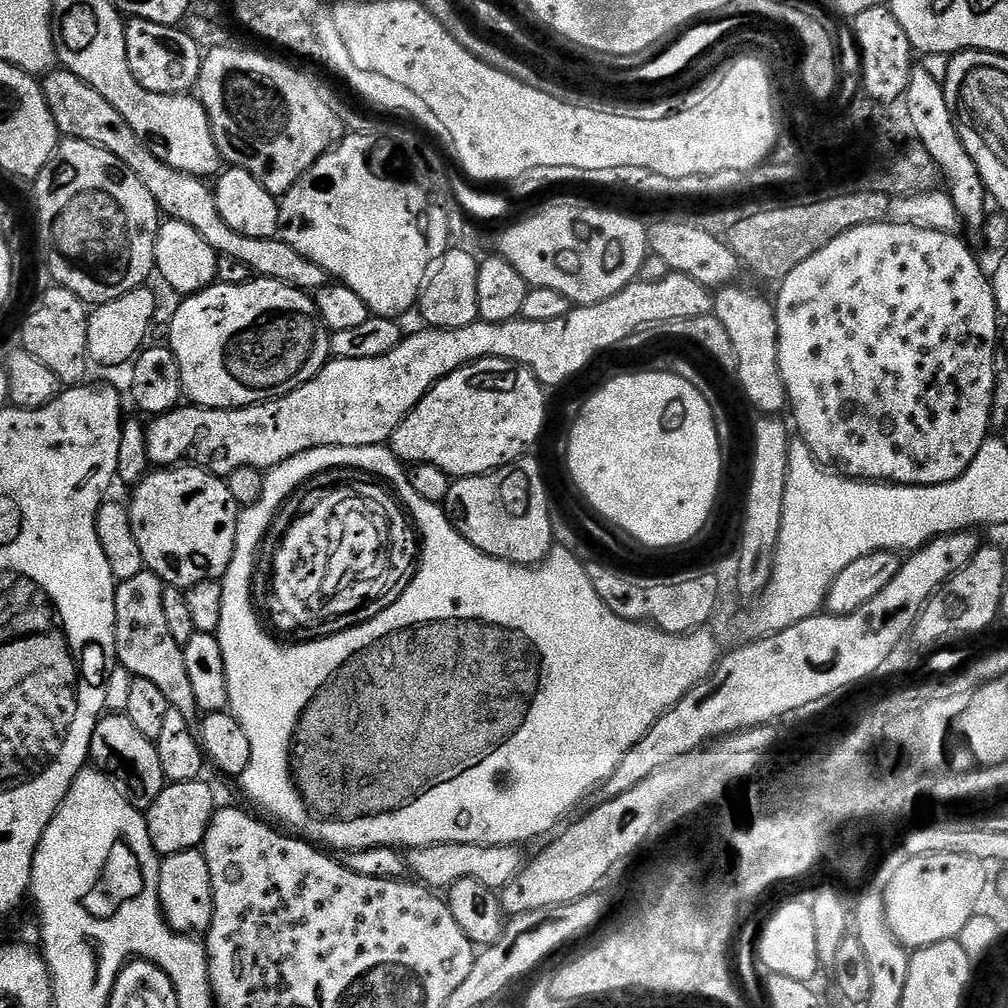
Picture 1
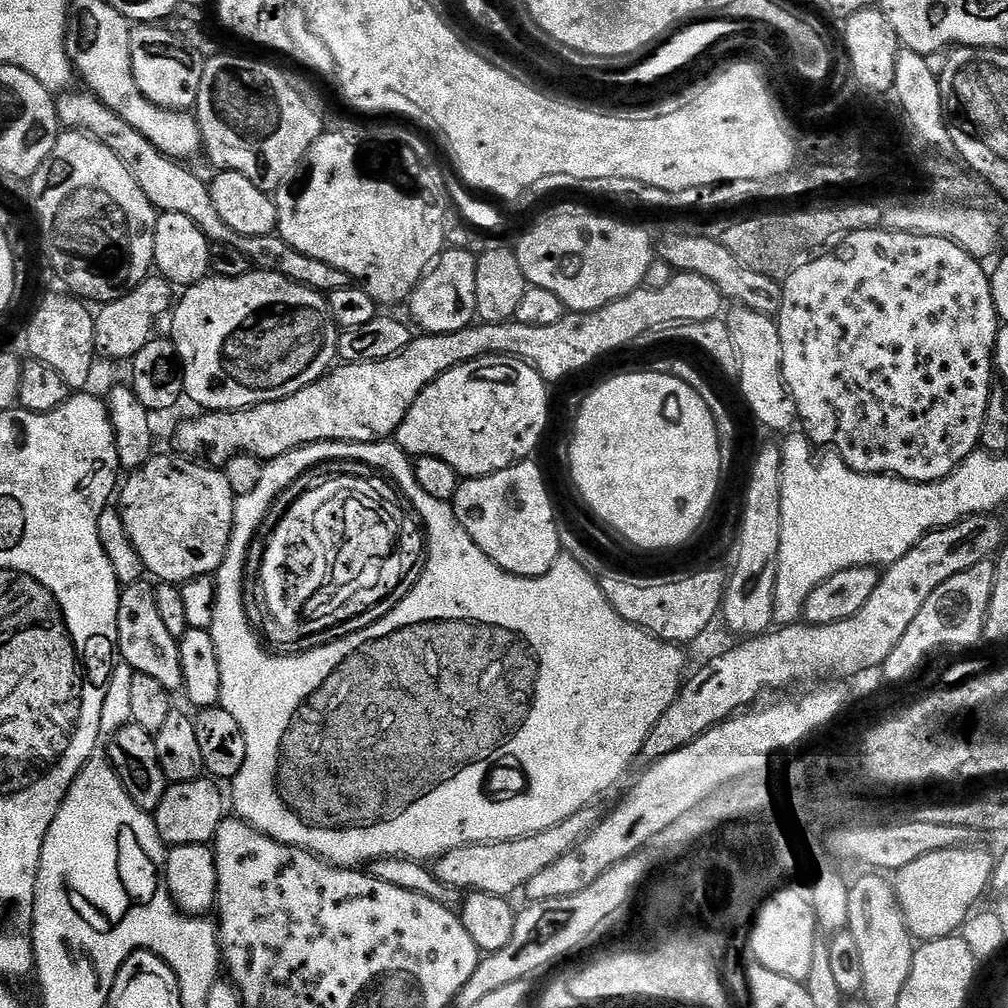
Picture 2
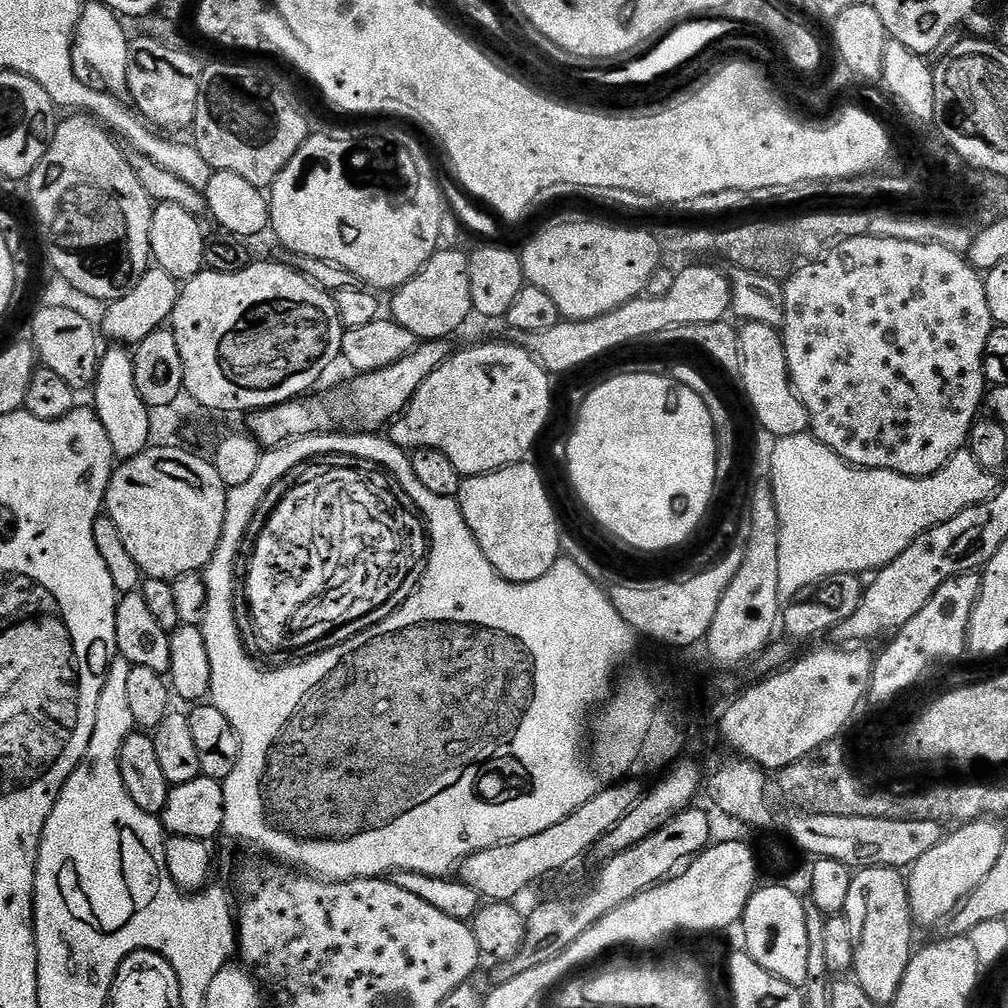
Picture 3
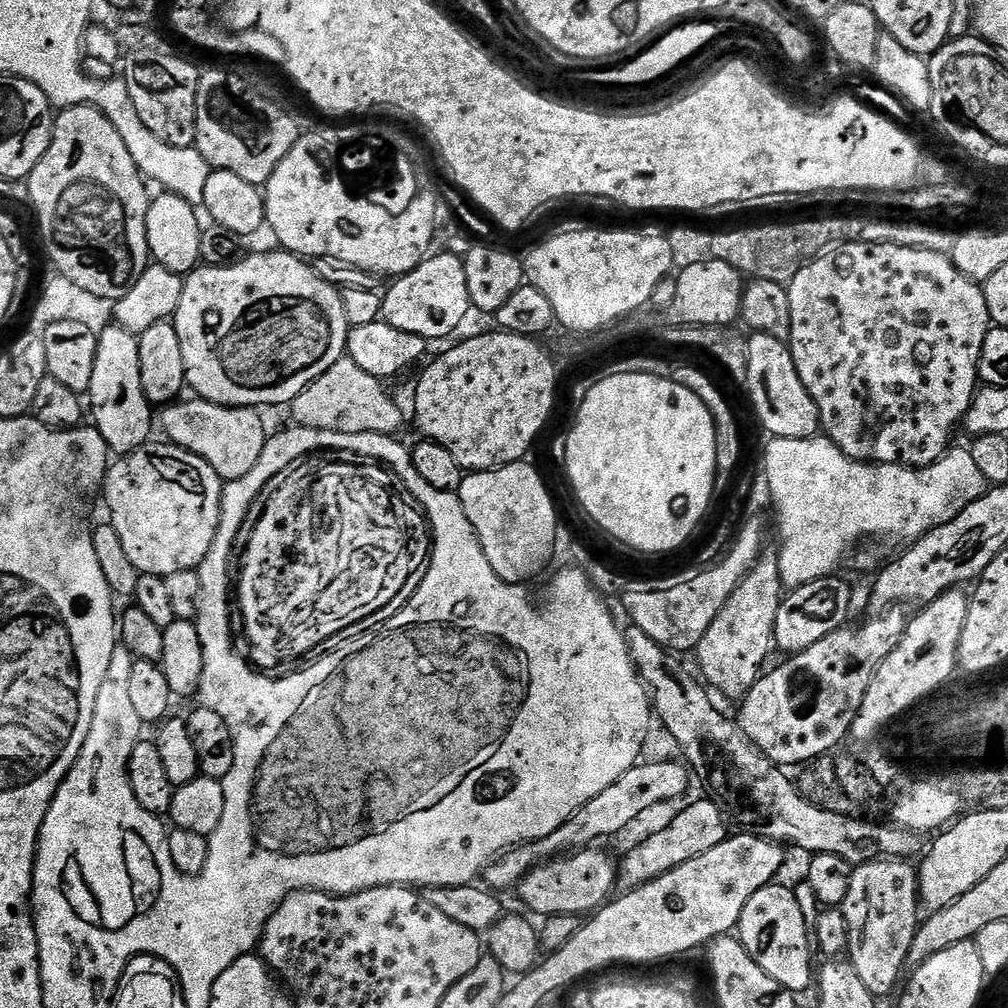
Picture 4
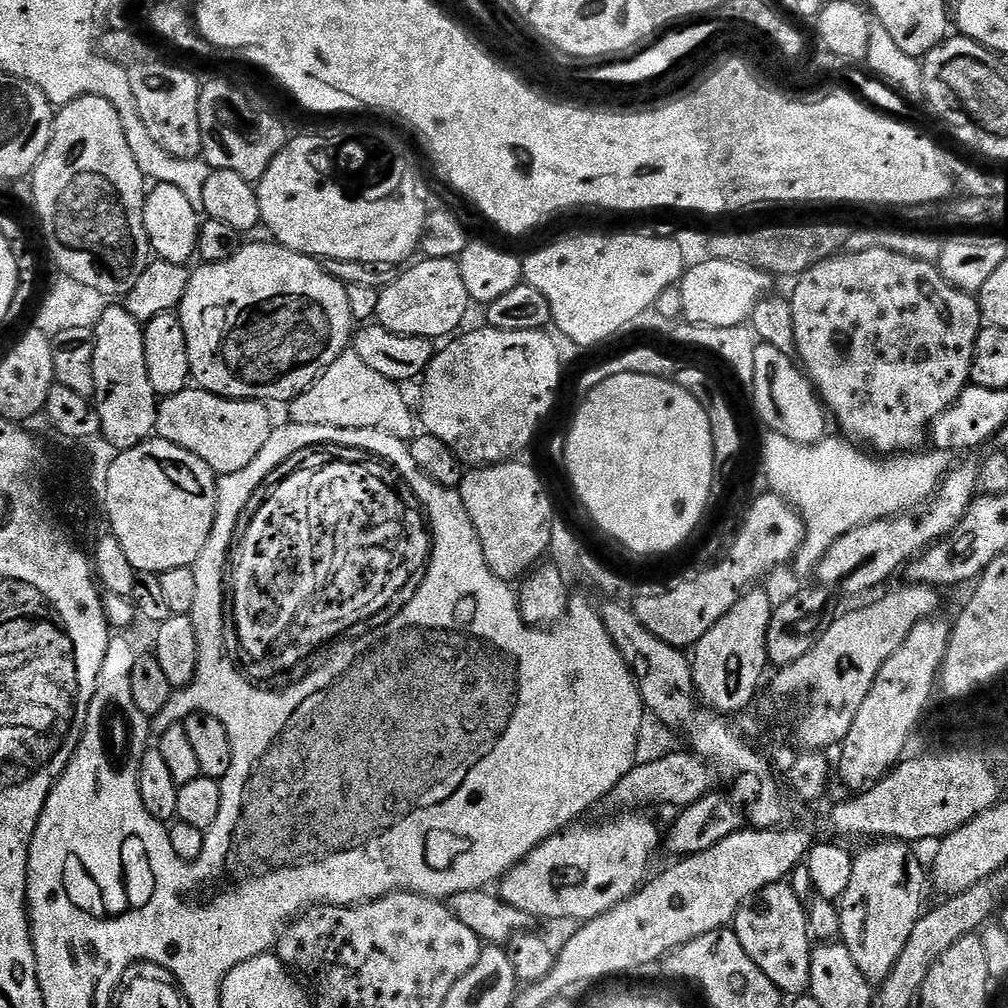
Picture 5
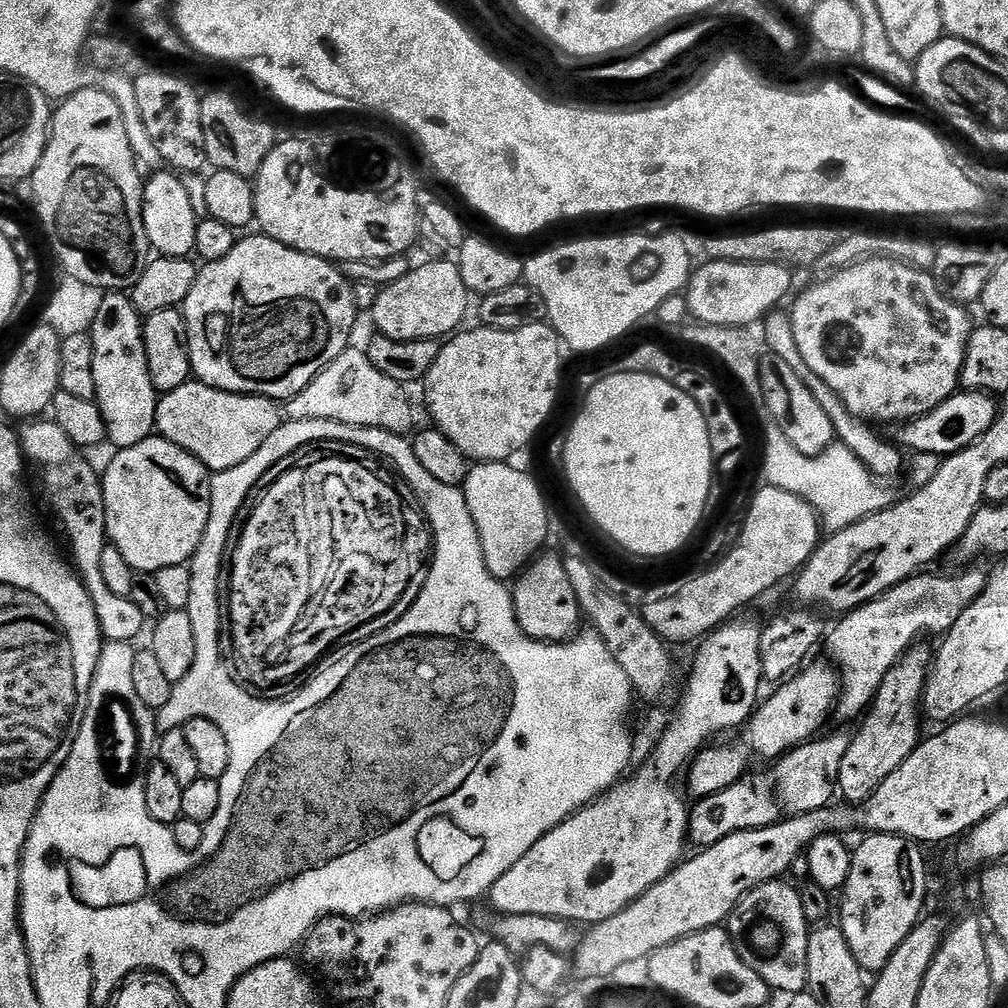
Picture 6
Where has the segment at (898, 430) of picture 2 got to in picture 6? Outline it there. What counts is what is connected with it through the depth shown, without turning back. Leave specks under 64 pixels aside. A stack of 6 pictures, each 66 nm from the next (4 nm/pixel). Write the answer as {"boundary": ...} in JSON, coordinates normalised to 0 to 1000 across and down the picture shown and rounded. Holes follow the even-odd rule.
{"boundary":[[[862,254],[833,267],[832,270],[826,270],[820,276],[811,277],[797,287],[793,293],[794,295],[790,299],[788,299],[789,297],[785,299],[787,302],[786,306],[784,305],[788,323],[788,339],[792,339],[792,347],[800,359],[800,363],[804,363],[804,367],[808,367],[808,371],[812,371],[812,375],[815,375],[815,379],[819,379],[819,383],[823,383],[823,387],[827,387],[827,391],[831,391],[835,395],[835,399],[839,399],[843,411],[847,411],[851,416],[862,419],[906,417],[927,407],[927,403],[935,403],[935,399],[938,399],[938,395],[945,393],[953,384],[952,367],[956,362],[956,351],[966,318],[960,314],[961,307],[959,305],[944,301],[936,294],[935,290],[931,288],[931,284],[928,283],[924,269],[896,262],[894,258],[885,258],[881,254]]]}

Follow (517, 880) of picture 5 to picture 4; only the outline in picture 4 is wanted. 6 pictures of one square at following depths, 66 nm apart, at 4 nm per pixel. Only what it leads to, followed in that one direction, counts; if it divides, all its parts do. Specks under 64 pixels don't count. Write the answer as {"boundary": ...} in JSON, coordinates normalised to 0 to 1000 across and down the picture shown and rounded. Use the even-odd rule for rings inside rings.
{"boundary":[[[588,839],[572,843],[555,851],[541,853],[539,857],[533,859],[514,878],[516,893],[525,901],[523,904],[533,905],[537,911],[545,909],[575,911],[604,896],[608,888],[607,880],[610,882],[613,877],[613,857],[610,852],[607,854],[601,846],[594,845],[593,842],[594,840]]]}

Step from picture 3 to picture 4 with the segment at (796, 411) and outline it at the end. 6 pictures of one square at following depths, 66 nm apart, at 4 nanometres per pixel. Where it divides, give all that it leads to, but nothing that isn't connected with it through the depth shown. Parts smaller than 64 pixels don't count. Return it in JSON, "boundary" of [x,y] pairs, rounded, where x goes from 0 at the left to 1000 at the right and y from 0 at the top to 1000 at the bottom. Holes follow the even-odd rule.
{"boundary":[[[746,329],[740,340],[740,377],[746,379],[749,406],[761,432],[771,437],[811,432],[814,428],[813,408],[812,403],[808,403],[808,395],[804,395],[800,383],[796,383],[796,377],[792,375],[785,344],[779,338],[755,329]]]}

